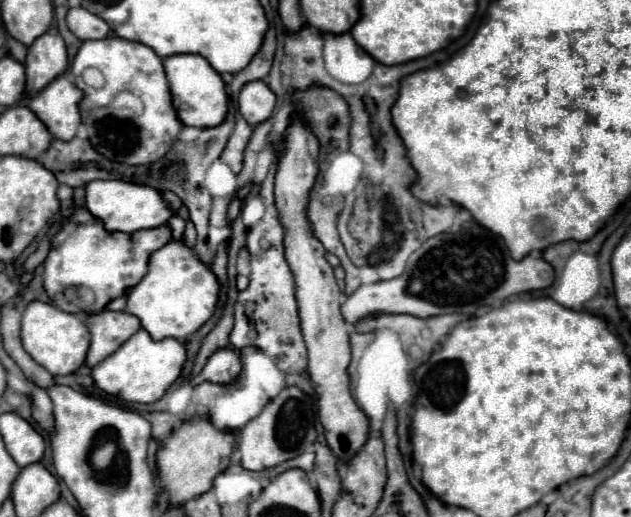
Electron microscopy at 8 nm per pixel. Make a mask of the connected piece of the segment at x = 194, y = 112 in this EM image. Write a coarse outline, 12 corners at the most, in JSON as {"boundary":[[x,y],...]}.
{"boundary":[[201,55],[163,59],[183,125],[217,127],[223,79]]}

